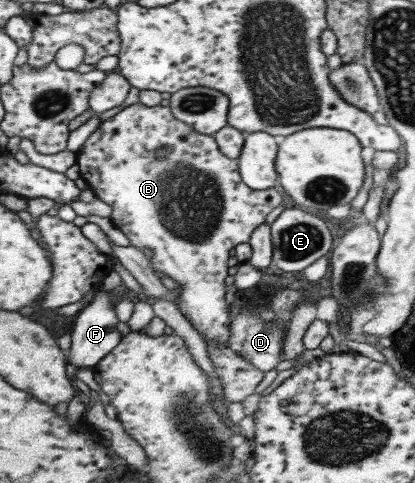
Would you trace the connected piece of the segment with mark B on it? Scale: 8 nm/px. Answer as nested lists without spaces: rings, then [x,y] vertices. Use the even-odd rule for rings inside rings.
[[[139,103],[131,104],[123,108],[119,113],[100,123],[98,128],[87,138],[78,152],[77,164],[79,164],[81,178],[87,182],[89,188],[95,195],[108,203],[113,208],[113,224],[119,228],[122,233],[129,239],[131,245],[143,249],[149,247],[152,249],[152,265],[159,273],[170,277],[180,284],[181,292],[175,302],[179,305],[180,310],[184,313],[185,318],[191,321],[191,324],[199,331],[206,341],[214,343],[223,343],[225,346],[231,340],[231,311],[229,311],[229,301],[227,301],[228,287],[225,285],[225,279],[229,277],[229,259],[231,259],[231,249],[235,249],[238,243],[247,243],[253,231],[258,225],[263,224],[263,219],[271,209],[275,209],[281,203],[281,195],[275,189],[254,190],[247,187],[240,178],[238,172],[237,159],[227,157],[219,147],[214,135],[205,135],[199,133],[191,125],[175,117],[172,107],[156,105],[155,107]],[[164,148],[166,154],[164,158],[158,159],[155,153]]]

